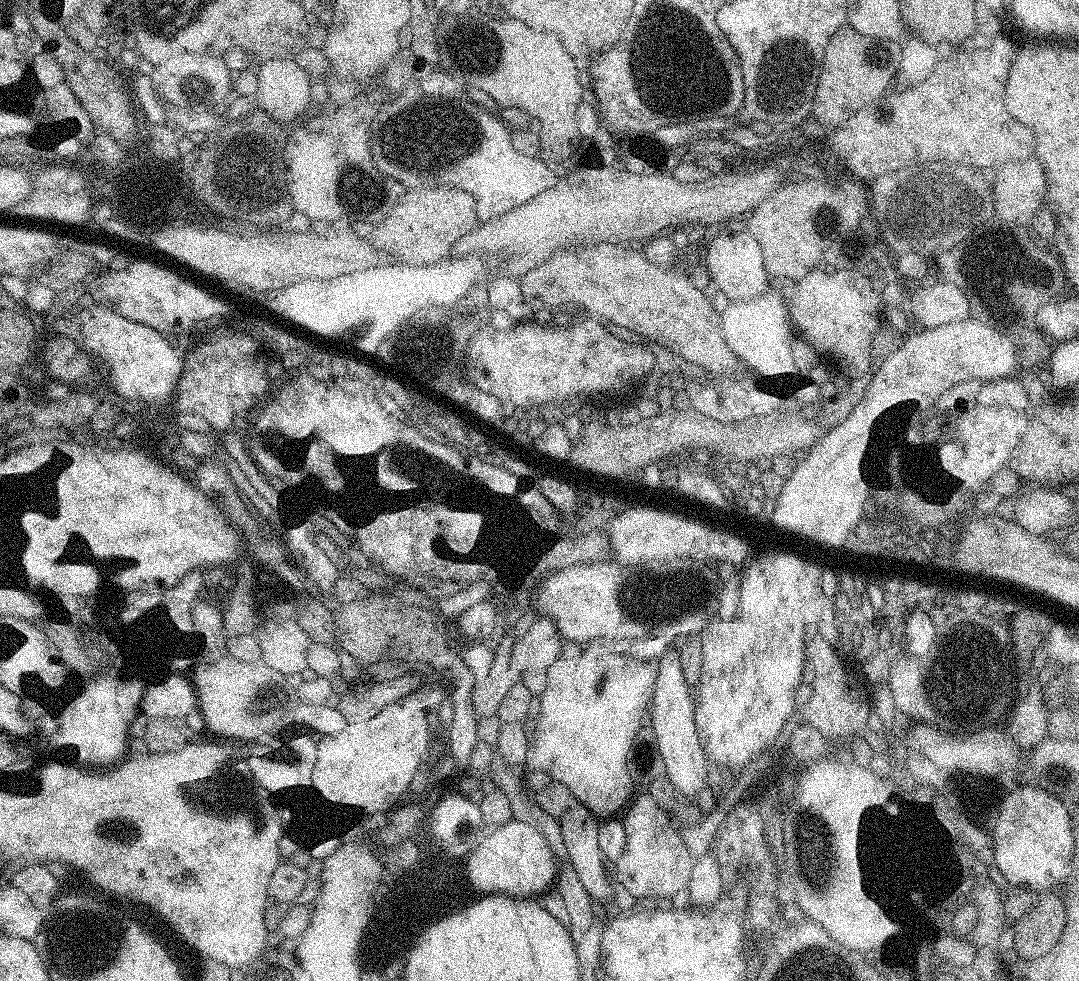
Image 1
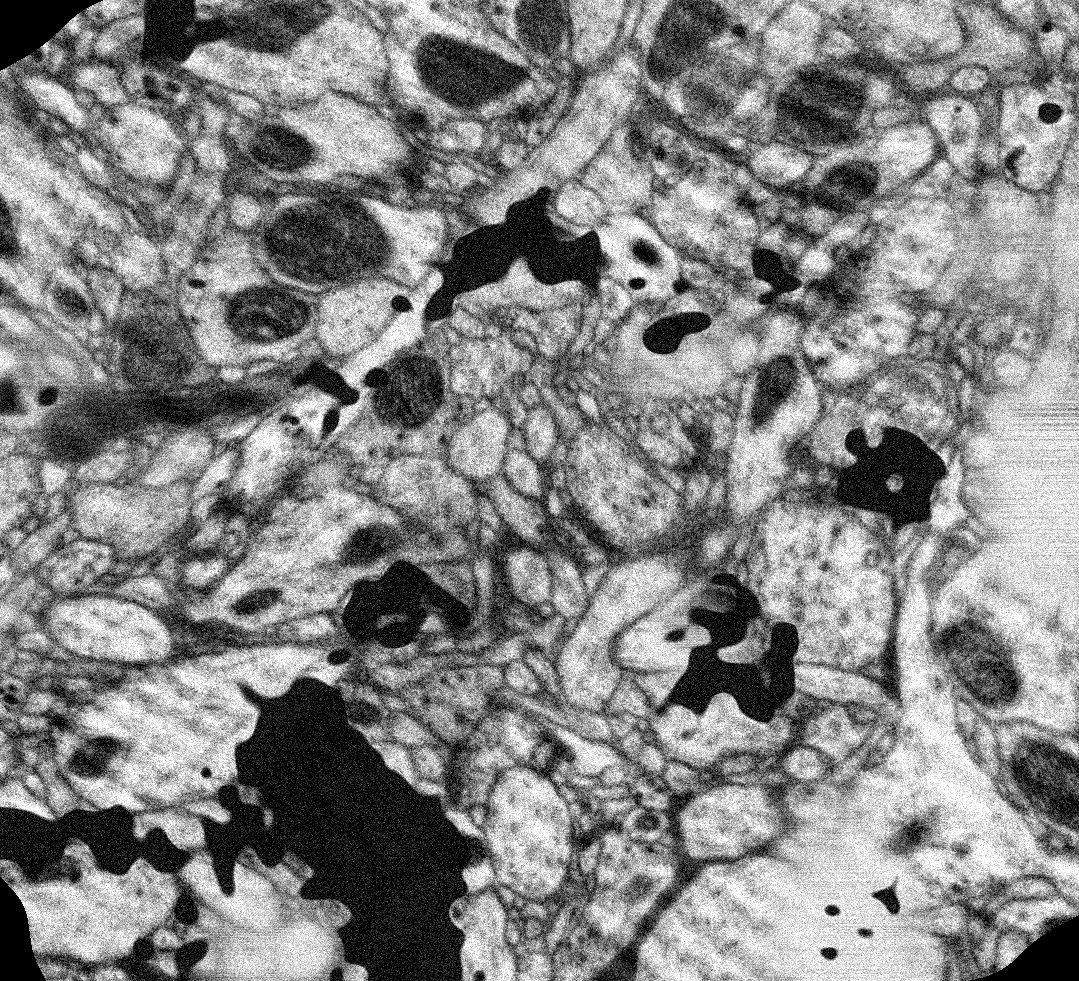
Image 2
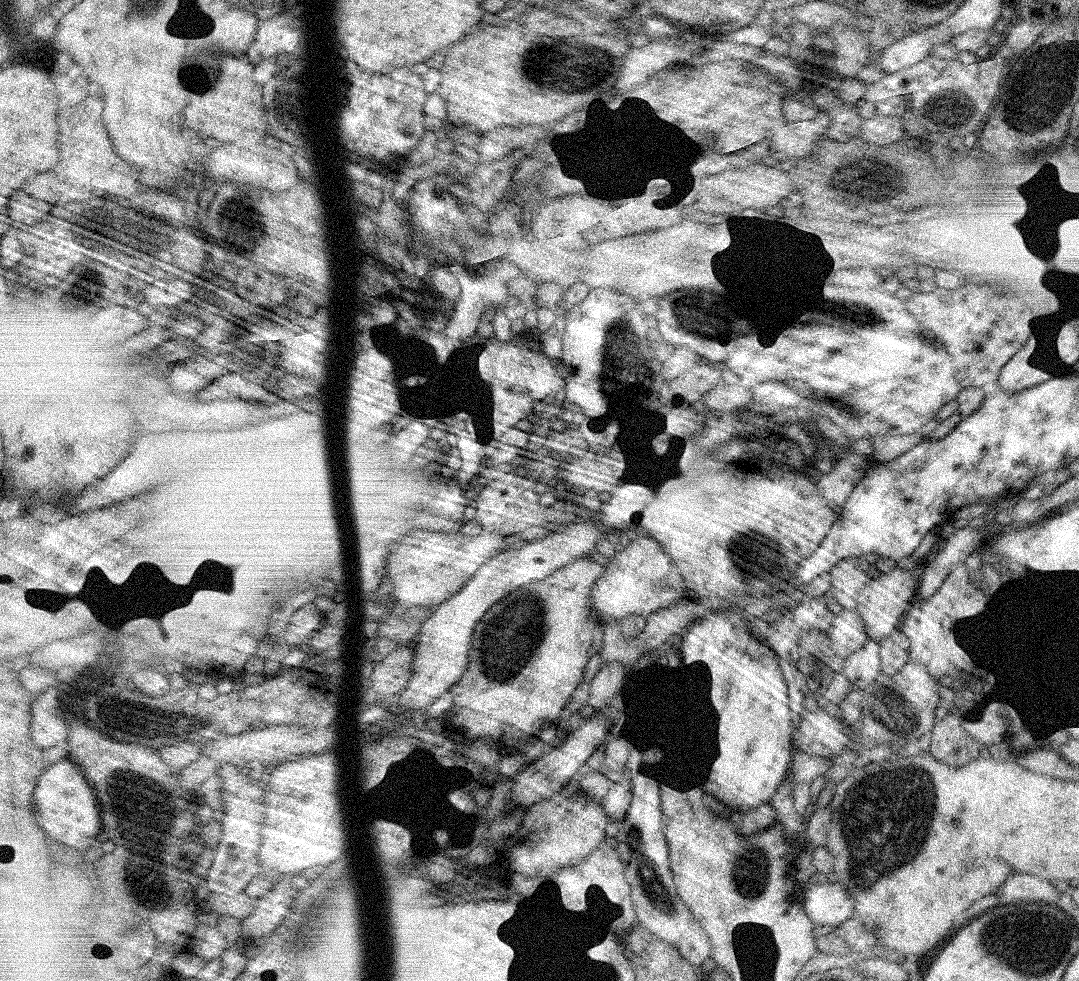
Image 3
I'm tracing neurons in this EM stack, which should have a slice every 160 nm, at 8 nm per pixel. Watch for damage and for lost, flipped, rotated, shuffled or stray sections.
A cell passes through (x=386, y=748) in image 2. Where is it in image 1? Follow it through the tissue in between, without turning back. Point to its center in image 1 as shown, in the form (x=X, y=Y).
(x=283, y=641)

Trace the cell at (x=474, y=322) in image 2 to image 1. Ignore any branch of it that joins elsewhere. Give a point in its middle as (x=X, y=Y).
(x=506, y=293)

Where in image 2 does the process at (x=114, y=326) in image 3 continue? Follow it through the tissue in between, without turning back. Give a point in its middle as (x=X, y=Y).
(x=778, y=165)

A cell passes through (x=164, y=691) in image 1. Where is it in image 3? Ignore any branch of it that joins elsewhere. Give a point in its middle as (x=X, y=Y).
(x=986, y=728)

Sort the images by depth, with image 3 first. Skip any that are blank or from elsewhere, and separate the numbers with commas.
3, 1, 2

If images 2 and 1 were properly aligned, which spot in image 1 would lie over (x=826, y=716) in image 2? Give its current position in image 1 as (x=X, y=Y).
(x=666, y=818)

